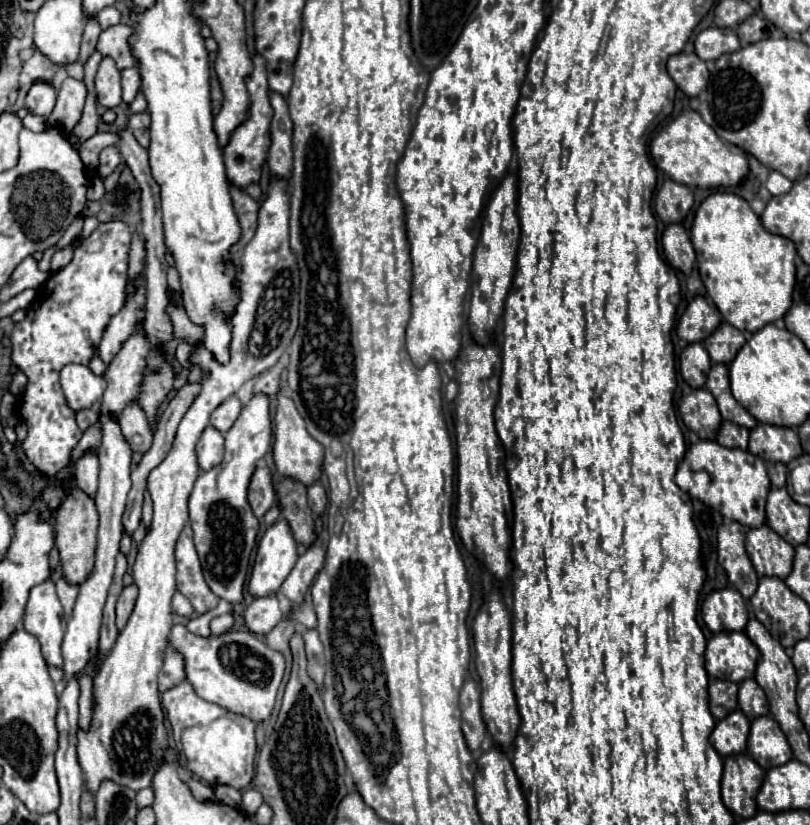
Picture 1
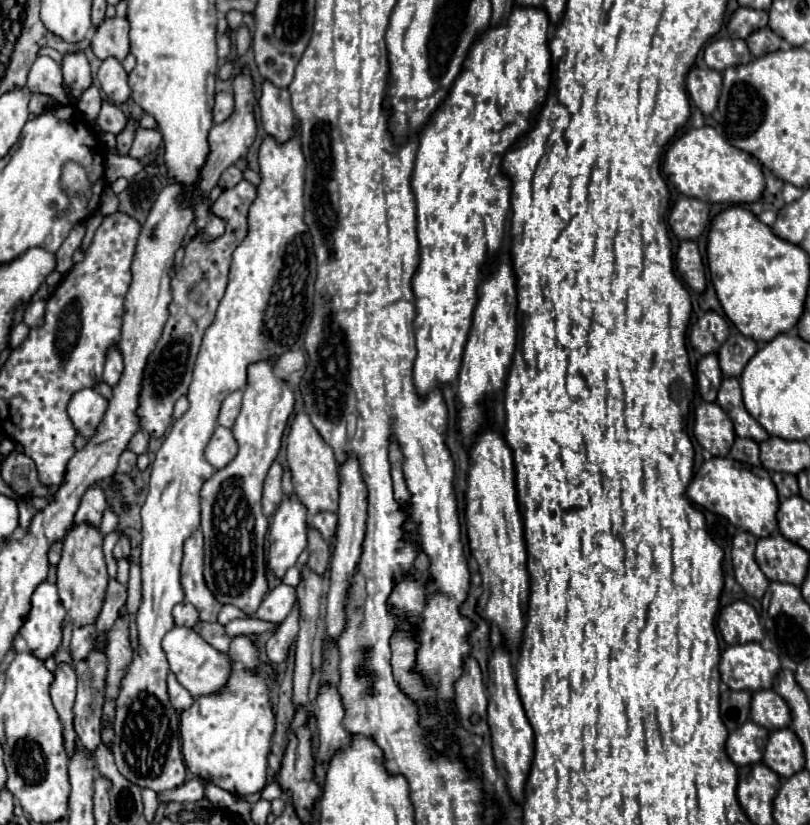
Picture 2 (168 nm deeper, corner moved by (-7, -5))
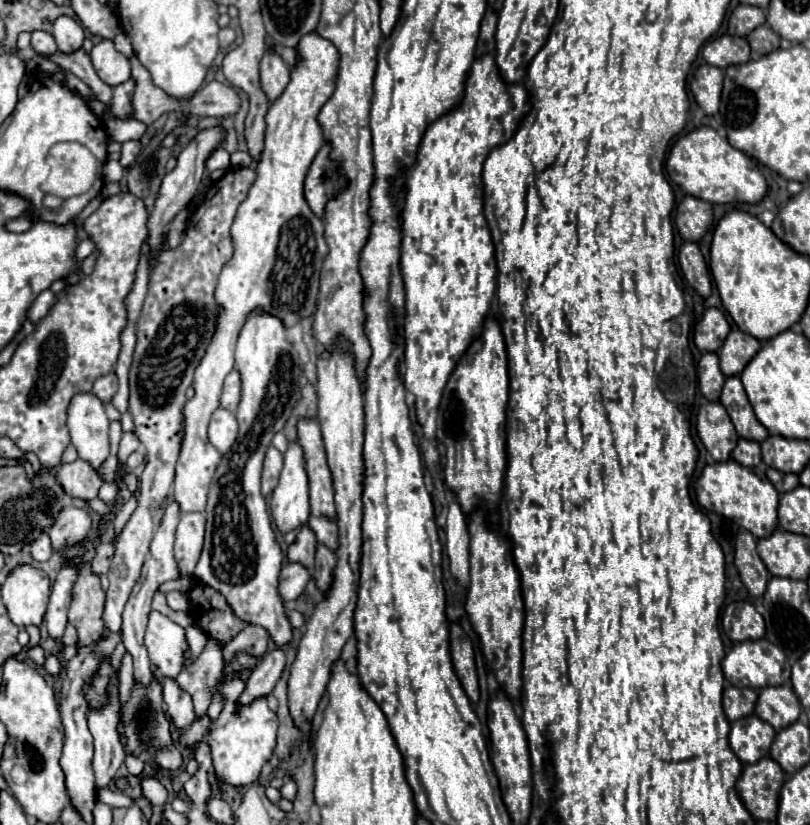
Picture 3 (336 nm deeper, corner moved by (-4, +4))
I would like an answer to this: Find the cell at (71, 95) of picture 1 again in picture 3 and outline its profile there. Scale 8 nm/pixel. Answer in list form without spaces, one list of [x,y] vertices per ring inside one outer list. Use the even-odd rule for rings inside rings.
[[[60,16],[54,22],[52,36],[58,44],[58,50],[64,52],[64,54],[72,54],[72,50],[80,50],[82,42],[86,38],[84,28],[80,26],[80,22],[76,22],[72,18],[66,18],[66,16]]]

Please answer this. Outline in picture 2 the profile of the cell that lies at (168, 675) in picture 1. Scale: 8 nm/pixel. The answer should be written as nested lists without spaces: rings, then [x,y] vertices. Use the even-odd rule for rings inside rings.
[[[175,675],[167,677],[167,687],[169,687],[169,697],[171,697],[171,705],[177,711],[185,711],[193,705],[193,697],[185,687],[179,687],[179,683],[175,683]]]

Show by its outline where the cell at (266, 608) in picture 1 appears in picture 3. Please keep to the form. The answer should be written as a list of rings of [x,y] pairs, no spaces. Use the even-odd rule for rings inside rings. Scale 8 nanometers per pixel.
[[[286,564],[280,572],[280,584],[278,584],[282,602],[286,604],[286,602],[296,600],[306,590],[308,582],[310,582],[310,572],[304,566]]]

